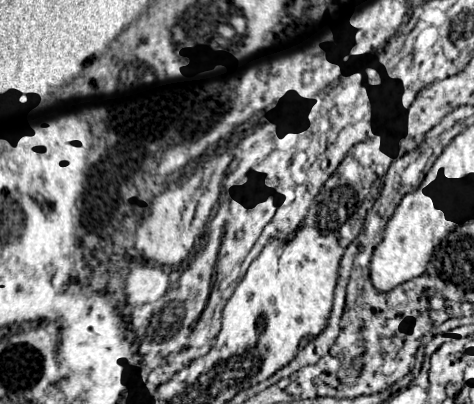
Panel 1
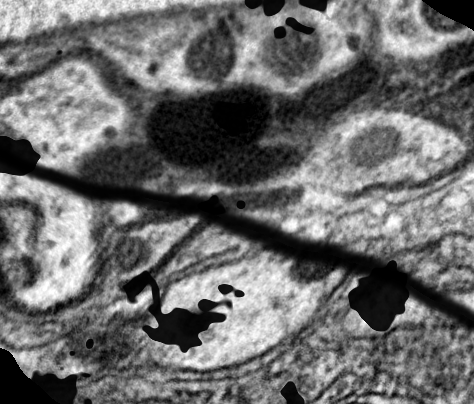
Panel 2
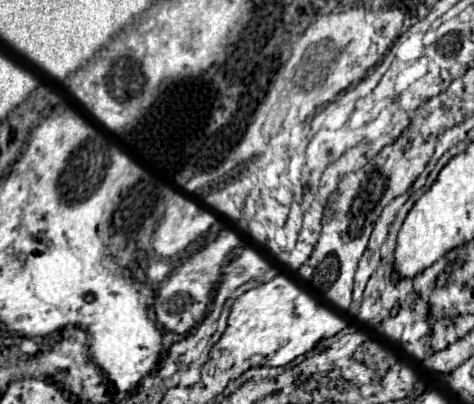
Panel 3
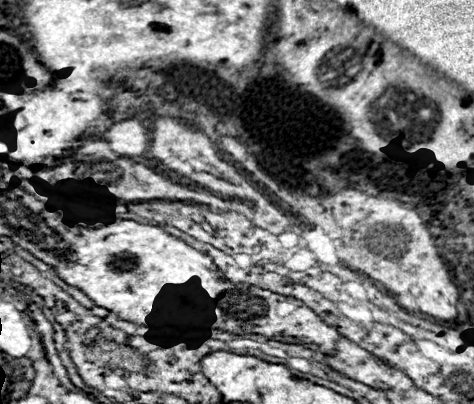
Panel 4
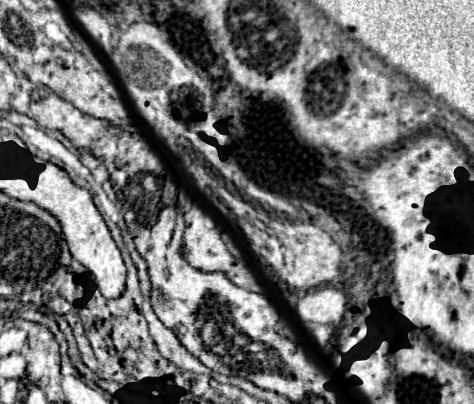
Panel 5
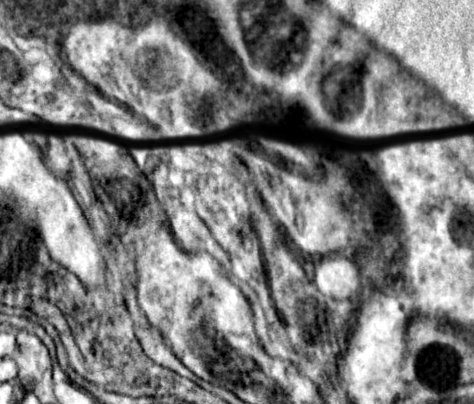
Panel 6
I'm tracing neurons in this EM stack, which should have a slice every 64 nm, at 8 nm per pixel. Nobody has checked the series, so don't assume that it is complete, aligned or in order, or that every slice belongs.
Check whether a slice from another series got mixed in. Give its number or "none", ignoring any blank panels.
none

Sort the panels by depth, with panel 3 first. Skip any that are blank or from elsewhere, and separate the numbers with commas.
3, 2, 4, 1, 6, 5

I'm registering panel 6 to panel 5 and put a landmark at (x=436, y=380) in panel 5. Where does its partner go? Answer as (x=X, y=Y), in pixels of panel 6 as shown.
(x=453, y=352)

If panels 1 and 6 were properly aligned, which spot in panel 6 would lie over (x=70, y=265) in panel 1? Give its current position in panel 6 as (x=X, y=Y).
(x=406, y=263)

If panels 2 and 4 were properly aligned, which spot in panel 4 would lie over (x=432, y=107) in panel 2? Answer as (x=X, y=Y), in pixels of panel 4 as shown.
(x=449, y=251)

